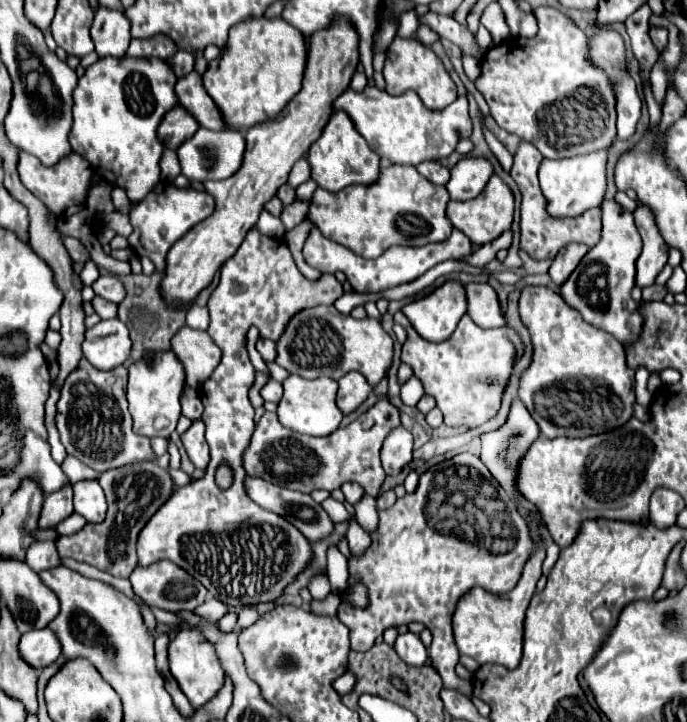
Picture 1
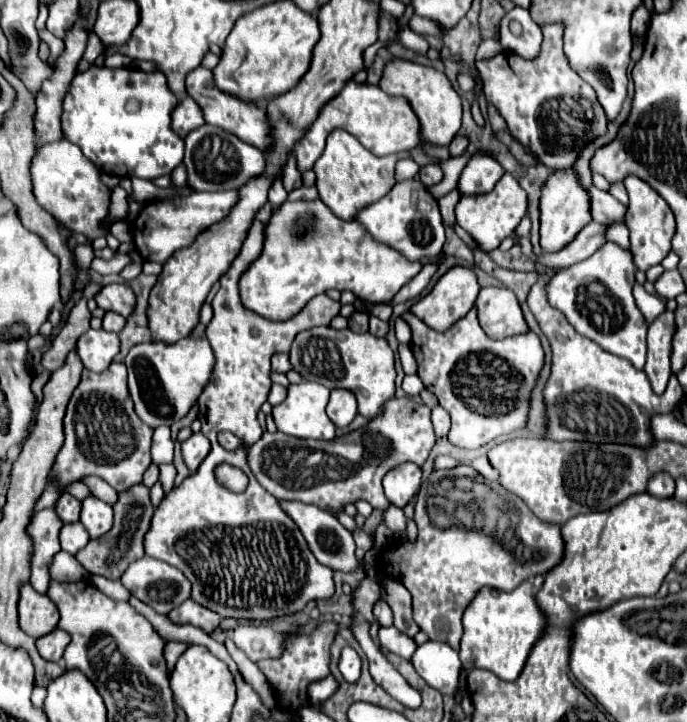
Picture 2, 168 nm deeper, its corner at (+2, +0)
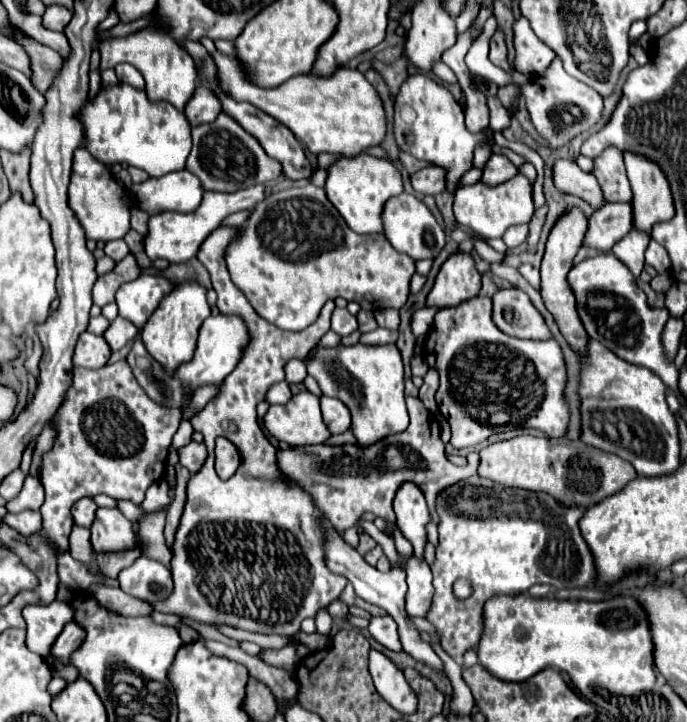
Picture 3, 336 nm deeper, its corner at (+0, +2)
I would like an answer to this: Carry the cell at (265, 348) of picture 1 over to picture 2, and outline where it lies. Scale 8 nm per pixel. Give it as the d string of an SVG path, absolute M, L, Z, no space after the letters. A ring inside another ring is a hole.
M275 353L271 357L271 371L277 371L277 373L287 373L291 369L289 365L289 357L285 353Z

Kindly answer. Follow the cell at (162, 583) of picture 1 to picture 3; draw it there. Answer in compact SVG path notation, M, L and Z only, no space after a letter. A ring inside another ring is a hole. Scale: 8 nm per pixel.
M147 555L137 557L131 567L119 573L119 585L127 595L145 601L161 601L163 597L169 597L173 589L169 569Z

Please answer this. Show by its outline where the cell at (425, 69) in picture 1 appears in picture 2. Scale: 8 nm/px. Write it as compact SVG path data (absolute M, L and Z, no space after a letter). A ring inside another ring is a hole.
M393 57L391 61L385 63L379 87L387 95L401 95L401 97L409 99L413 111L417 113L417 117L421 121L423 139L427 143L445 145L445 143L451 143L451 139L457 135L457 131L461 127L461 97L453 89L451 81L447 79L447 75L443 71L437 71L437 69L425 67L425 65L417 65L407 59Z

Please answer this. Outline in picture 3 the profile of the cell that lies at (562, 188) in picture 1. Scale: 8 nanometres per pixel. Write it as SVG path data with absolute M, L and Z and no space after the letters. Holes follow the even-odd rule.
M571 207L567 211L567 215L563 215L557 225L553 227L549 239L547 239L547 247L545 247L545 257L541 261L541 297L543 297L543 303L547 307L547 311L553 315L561 335L565 337L565 341L569 343L569 347L577 353L577 355L585 355L587 349L589 349L589 335L579 319L579 313L577 313L577 305L575 305L575 293L567 281L567 273L571 271L573 267L573 259L577 255L577 251L581 249L583 245L583 239L585 239L585 233L587 233L587 219L585 215L581 213L581 209L577 207Z

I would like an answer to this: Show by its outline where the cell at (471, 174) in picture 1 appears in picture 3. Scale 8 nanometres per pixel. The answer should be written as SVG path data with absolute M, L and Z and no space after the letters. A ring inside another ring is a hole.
M493 155L483 169L483 183L499 185L517 175L517 167L505 155Z

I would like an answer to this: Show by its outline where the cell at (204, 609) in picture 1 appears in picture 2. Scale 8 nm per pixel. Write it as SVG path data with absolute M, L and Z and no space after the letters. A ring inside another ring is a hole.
M187 599L181 607L173 609L173 611L169 613L169 617L173 617L175 623L195 625L195 627L203 629L205 633L211 633L211 631L219 625L219 621L221 621L221 617L219 617L217 613L213 613L213 611L209 611L207 607L195 603L193 599Z

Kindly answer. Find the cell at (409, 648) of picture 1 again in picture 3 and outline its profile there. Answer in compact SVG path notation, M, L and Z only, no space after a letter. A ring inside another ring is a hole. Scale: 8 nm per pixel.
M373 615L369 619L369 633L373 635L373 639L377 643L381 643L383 647L391 649L391 651L401 651L401 645L399 645L399 633L395 629L395 621L391 621L391 617L387 615Z

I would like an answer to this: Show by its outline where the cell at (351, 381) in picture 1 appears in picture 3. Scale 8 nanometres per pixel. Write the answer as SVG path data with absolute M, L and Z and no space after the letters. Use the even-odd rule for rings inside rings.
M321 397L321 413L323 413L323 421L327 425L327 429L331 433L343 433L349 429L351 425L351 413L349 409L339 401L339 399L331 399L331 397Z

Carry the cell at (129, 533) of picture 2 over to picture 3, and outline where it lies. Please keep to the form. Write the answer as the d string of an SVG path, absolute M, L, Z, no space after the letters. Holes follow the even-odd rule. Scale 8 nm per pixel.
M133 549L129 553L99 553L95 557L95 561L103 575L115 579L119 575L119 571L129 567L137 557L139 557L139 553L135 553L135 549Z

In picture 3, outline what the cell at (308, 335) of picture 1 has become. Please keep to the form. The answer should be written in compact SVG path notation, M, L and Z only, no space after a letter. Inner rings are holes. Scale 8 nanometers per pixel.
M353 345L321 349L315 359L307 361L307 371L317 379L323 395L335 397L351 411L351 433L359 447L369 447L389 435L401 433L409 425L403 399L403 363L397 345Z

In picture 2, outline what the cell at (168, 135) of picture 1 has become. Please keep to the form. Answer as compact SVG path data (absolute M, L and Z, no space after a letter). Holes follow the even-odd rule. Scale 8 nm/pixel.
M183 97L179 101L179 105L175 107L175 111L171 113L171 129L179 137L187 137L193 129L201 127L203 123L205 123L203 113L201 113L199 105L191 97Z

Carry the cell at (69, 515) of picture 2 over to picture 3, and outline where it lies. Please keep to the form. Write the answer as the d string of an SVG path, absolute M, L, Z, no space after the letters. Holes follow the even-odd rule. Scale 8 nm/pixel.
M83 499L79 503L73 505L73 519L75 519L75 525L81 525L81 527L91 527L93 519L95 519L95 511L97 511L97 505L93 499Z

